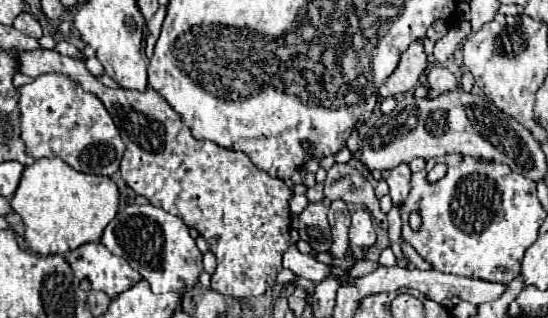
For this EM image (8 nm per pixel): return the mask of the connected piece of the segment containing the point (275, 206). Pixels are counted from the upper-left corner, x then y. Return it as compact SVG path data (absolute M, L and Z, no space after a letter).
M38 48L18 52L18 72L36 78L36 74L44 74L48 70L60 70L60 74L76 74L84 90L92 90L92 94L96 94L104 102L126 144L126 152L120 162L122 180L136 194L148 198L150 204L180 216L188 228L196 228L208 240L210 250L216 254L218 260L218 268L212 274L212 290L234 298L248 298L260 296L268 286L274 286L276 274L282 270L282 254L290 246L288 200L292 198L292 190L288 194L288 186L282 180L276 180L264 174L262 170L256 170L256 166L252 166L250 158L244 152L226 150L210 140L194 138L190 128L182 122L182 116L172 110L172 106L152 88L148 88L146 92L134 92L124 88L112 90L100 84L86 70L84 62L76 62L70 56L62 56L56 50Z

